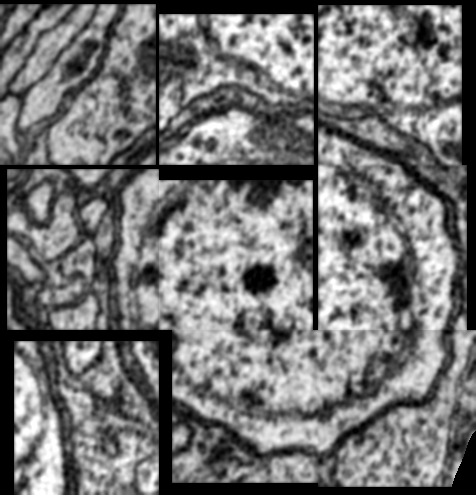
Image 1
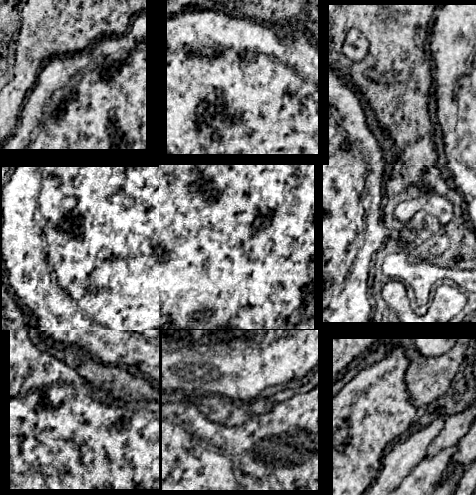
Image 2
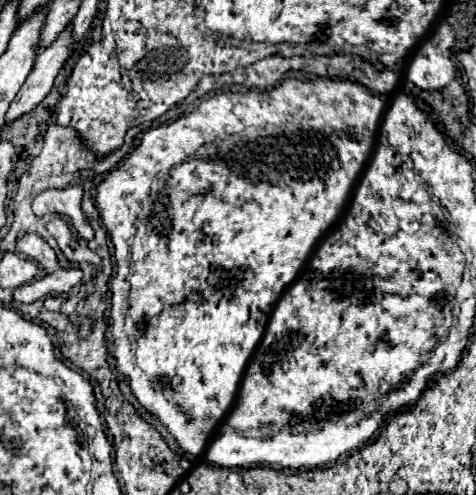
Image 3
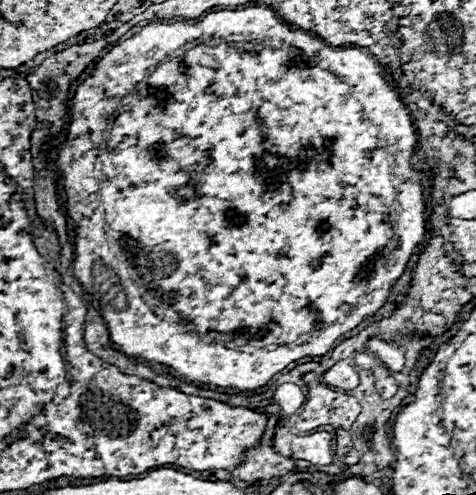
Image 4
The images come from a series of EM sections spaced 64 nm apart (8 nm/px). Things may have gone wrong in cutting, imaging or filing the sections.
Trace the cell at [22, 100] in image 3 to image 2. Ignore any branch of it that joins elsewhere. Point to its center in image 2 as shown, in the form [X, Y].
[456, 425]

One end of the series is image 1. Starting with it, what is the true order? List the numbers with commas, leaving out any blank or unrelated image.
1, 4, 2, 3

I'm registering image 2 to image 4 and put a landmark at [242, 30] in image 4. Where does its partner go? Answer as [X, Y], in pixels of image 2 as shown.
[54, 97]

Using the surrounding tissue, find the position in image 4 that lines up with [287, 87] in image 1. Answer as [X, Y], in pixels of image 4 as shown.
[65, 303]

